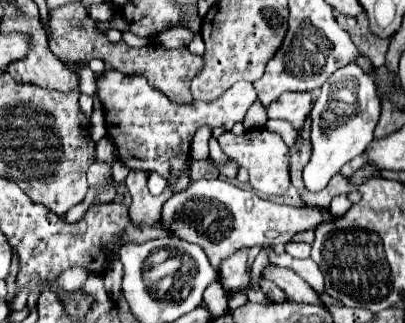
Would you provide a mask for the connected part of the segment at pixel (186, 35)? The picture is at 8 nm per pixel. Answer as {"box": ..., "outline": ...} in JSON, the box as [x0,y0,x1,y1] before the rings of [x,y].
{"box":[157,27,197,49],"outline":[[[177,27],[173,31],[165,31],[163,35],[157,35],[157,43],[163,49],[177,49],[177,47],[183,47],[183,45],[187,47],[195,35],[197,33],[187,29],[187,27]]]}

